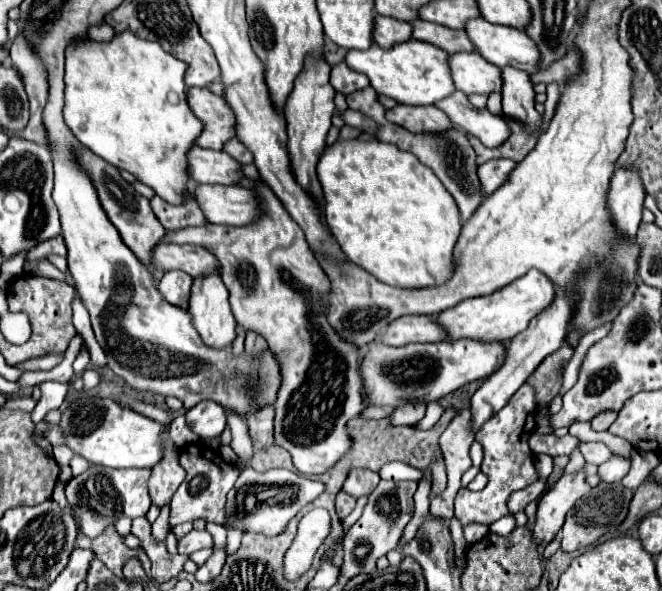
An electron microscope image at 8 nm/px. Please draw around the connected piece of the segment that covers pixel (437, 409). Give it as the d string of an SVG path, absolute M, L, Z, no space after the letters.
M434 400L432 404L428 404L428 408L426 408L426 416L424 416L416 426L418 426L418 428L422 428L422 430L428 430L432 424L436 424L436 422L438 422L438 418L442 416L442 412L444 412L442 404L440 404L438 400Z

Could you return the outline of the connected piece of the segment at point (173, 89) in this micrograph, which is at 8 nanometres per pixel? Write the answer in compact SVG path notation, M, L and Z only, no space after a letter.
M122 32L122 34L116 34L112 42L104 44L104 42L94 42L94 40L80 40L76 44L72 44L68 50L66 50L66 76L64 76L64 82L66 82L66 90L64 90L64 120L66 120L66 126L72 130L72 134L88 148L92 150L96 156L104 158L106 162L110 162L112 166L120 168L120 170L128 170L130 174L136 176L138 182L150 186L162 200L170 202L170 204L182 204L186 200L186 194L188 194L188 158L186 154L190 152L190 148L194 146L196 138L200 136L202 132L202 120L198 120L194 116L194 112L190 110L188 106L188 100L186 100L186 84L184 84L184 74L188 70L188 64L180 62L178 58L174 58L172 54L164 52L160 44L156 42L148 42L148 40L142 40L138 38L136 34L132 32Z

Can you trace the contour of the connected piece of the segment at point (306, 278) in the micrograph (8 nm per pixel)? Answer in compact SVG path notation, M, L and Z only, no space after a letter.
M260 184L256 188L258 192L258 200L260 200L260 208L262 208L262 214L256 222L244 226L244 228L222 228L222 226L211 226L210 223L205 224L202 228L184 228L184 230L176 230L176 232L168 232L166 234L166 240L164 242L174 242L174 244L196 244L196 246L204 246L208 248L222 264L222 280L230 292L230 304L232 304L232 312L238 320L238 324L244 328L244 330L252 330L260 336L266 338L270 350L276 354L278 358L278 364L280 364L280 370L282 370L282 384L280 384L280 392L278 392L278 398L276 398L276 420L274 420L274 438L276 438L276 444L282 446L284 450L290 452L292 456L292 462L294 466L302 472L302 474L308 474L308 476L318 476L318 474L324 474L328 472L332 466L336 466L336 462L340 458L344 458L344 454L348 452L350 444L352 444L352 438L348 436L346 432L346 424L350 418L356 418L358 414L362 414L362 410L368 406L364 404L364 398L362 398L362 388L364 388L364 382L360 380L360 350L358 348L352 348L352 344L344 344L344 340L340 340L340 336L336 336L336 330L328 324L326 320L326 306L328 306L328 292L330 292L330 280L328 276L322 272L322 266L318 264L318 260L314 258L314 254L310 252L306 240L304 240L304 232L300 230L300 226L288 216L288 212L284 210L284 206L280 204L280 200L276 198L276 194L272 194L272 190L266 186L266 184Z

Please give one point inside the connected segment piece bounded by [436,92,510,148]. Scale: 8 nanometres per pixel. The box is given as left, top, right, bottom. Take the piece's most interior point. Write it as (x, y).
(491, 130)

